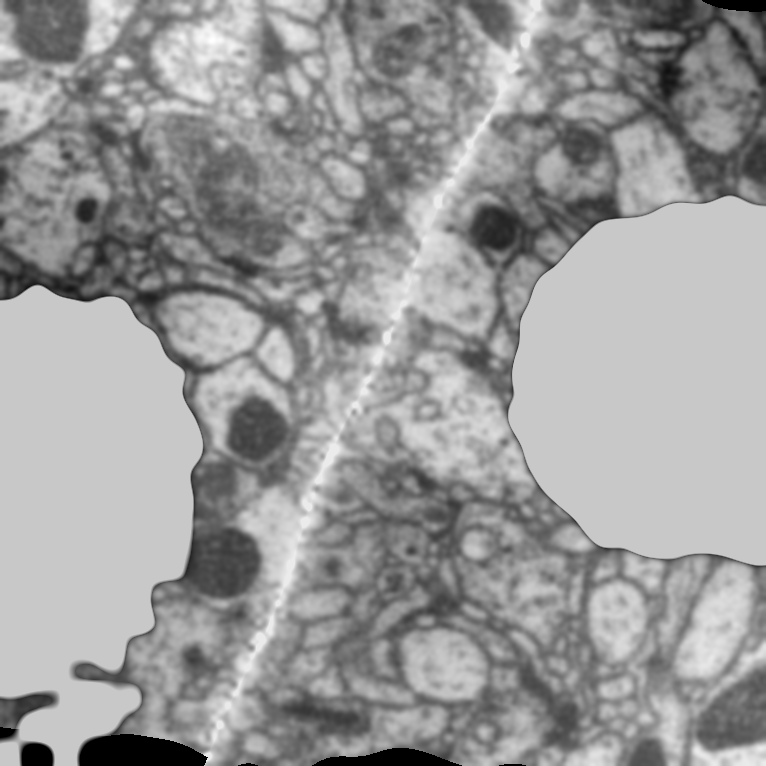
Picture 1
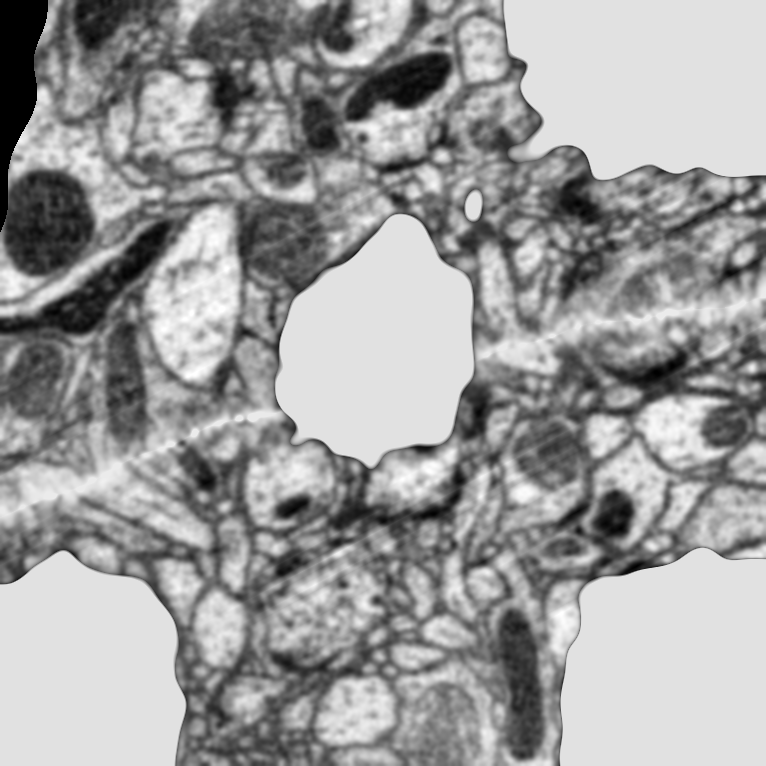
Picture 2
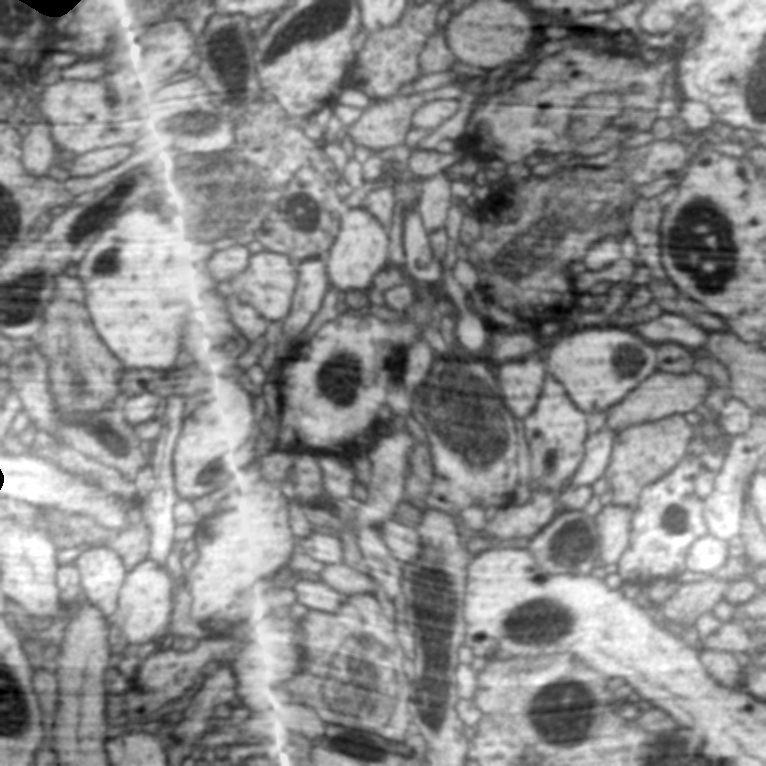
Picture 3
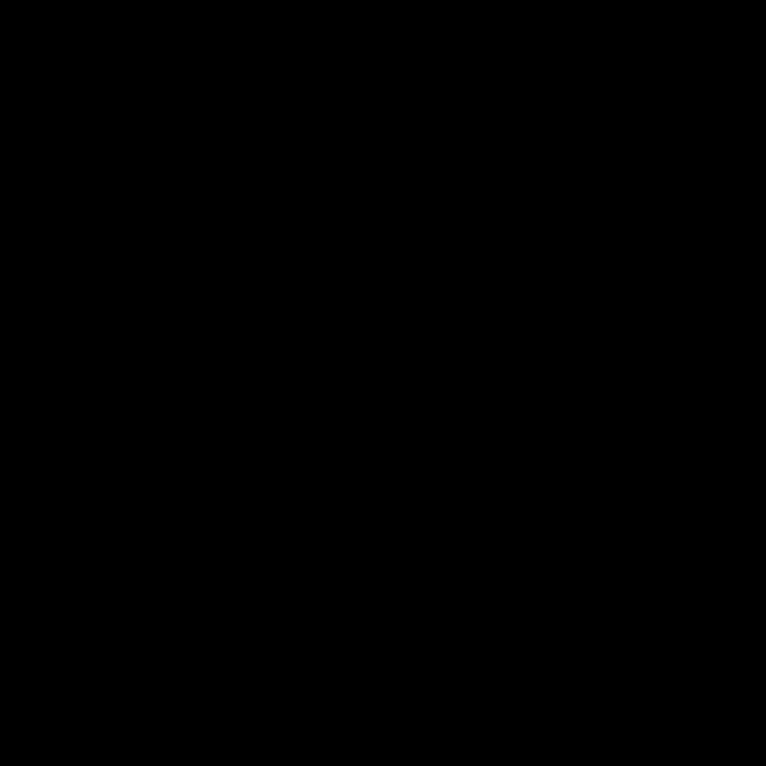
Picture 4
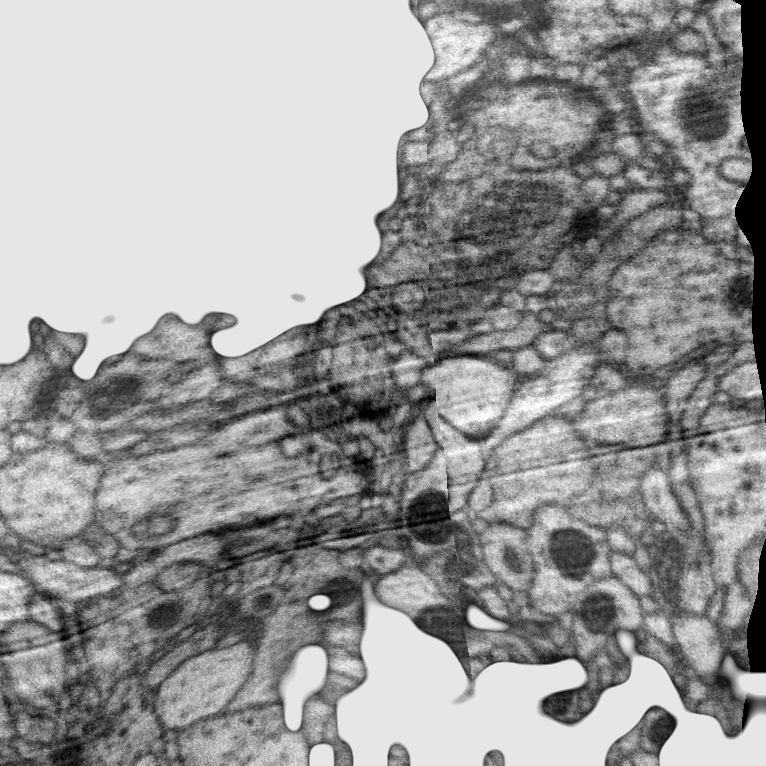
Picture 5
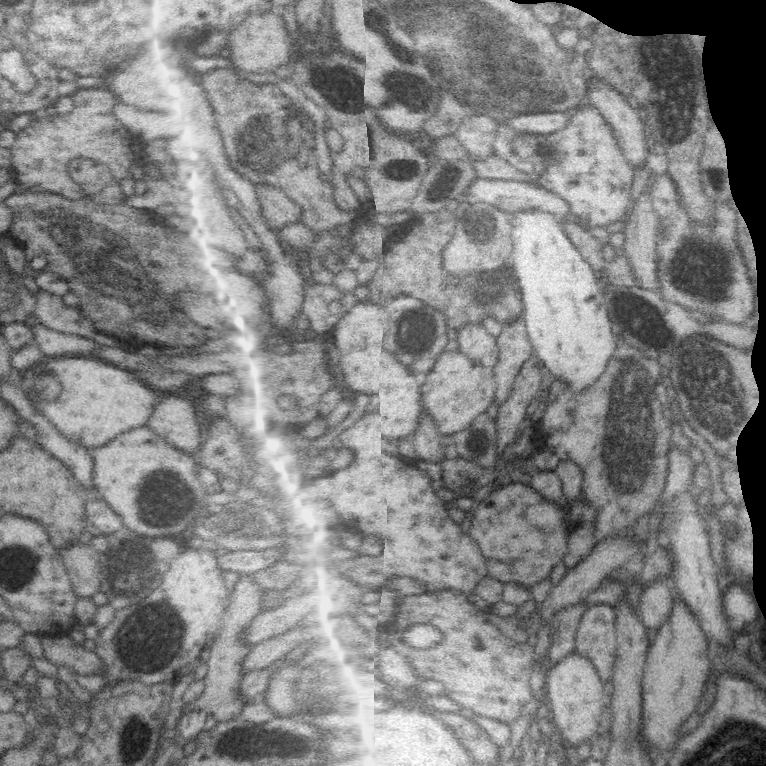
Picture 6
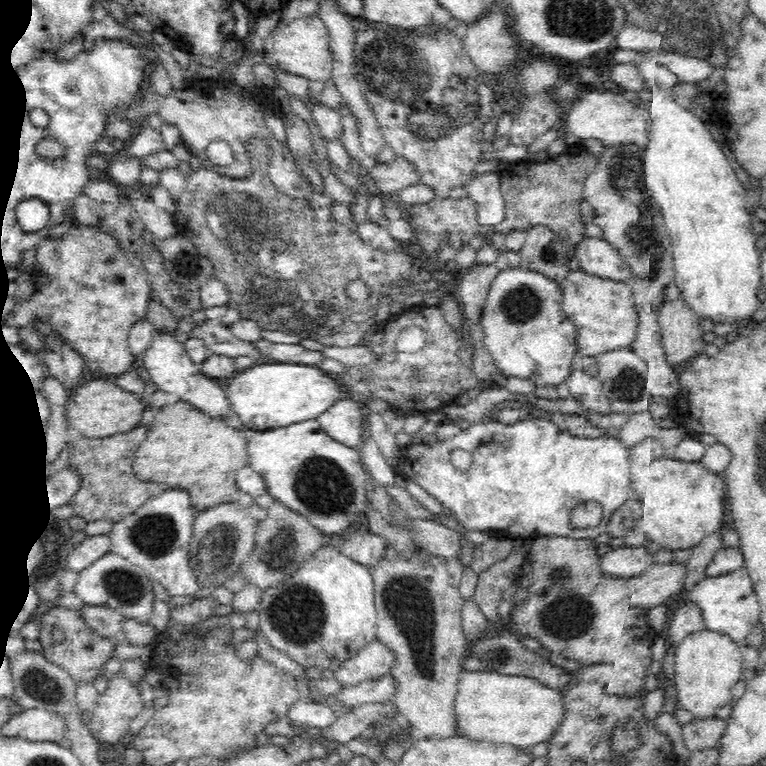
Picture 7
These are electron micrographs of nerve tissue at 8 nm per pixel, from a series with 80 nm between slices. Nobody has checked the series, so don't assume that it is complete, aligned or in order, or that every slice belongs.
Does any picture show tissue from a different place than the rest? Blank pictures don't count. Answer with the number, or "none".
none

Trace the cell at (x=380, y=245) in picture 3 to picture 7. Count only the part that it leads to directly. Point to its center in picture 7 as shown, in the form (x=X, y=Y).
(x=523, y=326)

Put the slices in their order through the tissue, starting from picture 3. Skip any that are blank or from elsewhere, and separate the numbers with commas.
3, 2, 6, 1, 5, 7

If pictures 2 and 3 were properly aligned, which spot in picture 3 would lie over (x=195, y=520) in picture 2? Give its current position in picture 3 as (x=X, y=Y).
(x=126, y=507)

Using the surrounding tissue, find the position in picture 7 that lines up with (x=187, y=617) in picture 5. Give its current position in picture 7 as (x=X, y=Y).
(x=542, y=628)

